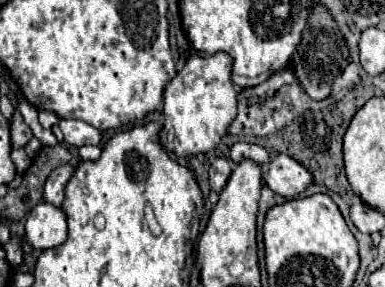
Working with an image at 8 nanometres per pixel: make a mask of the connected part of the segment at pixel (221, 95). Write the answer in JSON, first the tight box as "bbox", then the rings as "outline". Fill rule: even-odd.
{"bbox":[161,52,237,158],"outline":[[[217,52],[207,58],[193,54],[187,60],[183,70],[177,72],[177,76],[167,84],[167,88],[163,92],[161,146],[165,150],[173,152],[179,158],[187,158],[187,156],[195,156],[195,154],[205,154],[219,144],[221,136],[227,134],[227,128],[237,114],[237,92],[233,90],[233,82],[229,78],[229,74],[231,74],[231,56],[225,52]]]}

